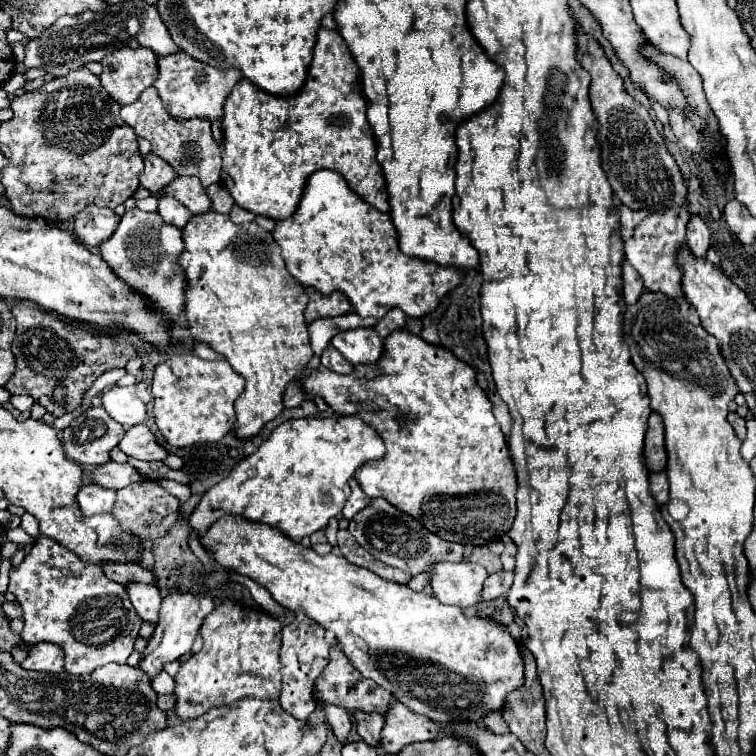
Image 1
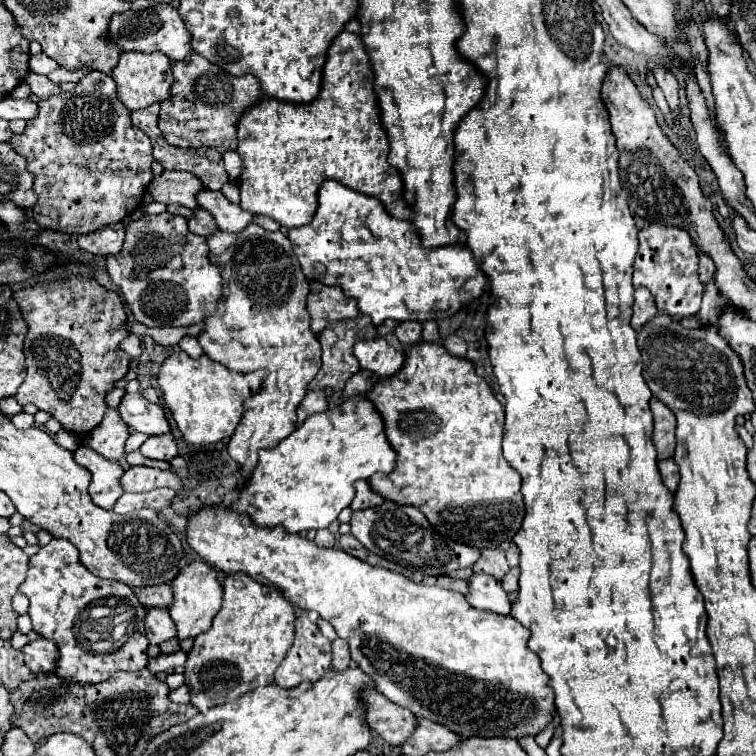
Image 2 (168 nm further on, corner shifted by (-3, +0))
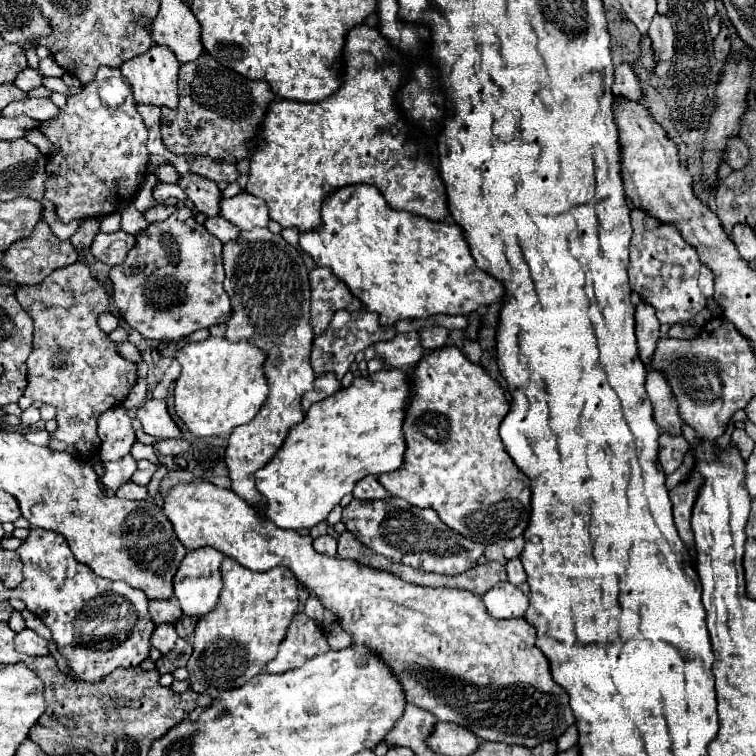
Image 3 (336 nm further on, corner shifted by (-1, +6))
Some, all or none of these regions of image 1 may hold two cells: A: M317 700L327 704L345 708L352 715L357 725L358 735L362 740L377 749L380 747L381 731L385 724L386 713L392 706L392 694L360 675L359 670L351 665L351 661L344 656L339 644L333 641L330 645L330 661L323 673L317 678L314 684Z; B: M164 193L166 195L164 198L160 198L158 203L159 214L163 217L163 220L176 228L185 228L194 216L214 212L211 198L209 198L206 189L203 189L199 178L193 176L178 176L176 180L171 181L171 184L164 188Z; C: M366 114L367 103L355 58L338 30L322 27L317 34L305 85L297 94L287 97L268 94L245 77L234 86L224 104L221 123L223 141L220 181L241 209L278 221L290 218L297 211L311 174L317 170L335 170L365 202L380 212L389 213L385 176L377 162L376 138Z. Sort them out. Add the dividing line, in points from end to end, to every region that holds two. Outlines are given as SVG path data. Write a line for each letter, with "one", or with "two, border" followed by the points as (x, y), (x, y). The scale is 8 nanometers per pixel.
A: two, border (351, 714), (355, 711), (363, 711), (375, 712), (383, 716)
B: two, border (165, 195), (171, 195), (178, 199), (194, 215)
C: one

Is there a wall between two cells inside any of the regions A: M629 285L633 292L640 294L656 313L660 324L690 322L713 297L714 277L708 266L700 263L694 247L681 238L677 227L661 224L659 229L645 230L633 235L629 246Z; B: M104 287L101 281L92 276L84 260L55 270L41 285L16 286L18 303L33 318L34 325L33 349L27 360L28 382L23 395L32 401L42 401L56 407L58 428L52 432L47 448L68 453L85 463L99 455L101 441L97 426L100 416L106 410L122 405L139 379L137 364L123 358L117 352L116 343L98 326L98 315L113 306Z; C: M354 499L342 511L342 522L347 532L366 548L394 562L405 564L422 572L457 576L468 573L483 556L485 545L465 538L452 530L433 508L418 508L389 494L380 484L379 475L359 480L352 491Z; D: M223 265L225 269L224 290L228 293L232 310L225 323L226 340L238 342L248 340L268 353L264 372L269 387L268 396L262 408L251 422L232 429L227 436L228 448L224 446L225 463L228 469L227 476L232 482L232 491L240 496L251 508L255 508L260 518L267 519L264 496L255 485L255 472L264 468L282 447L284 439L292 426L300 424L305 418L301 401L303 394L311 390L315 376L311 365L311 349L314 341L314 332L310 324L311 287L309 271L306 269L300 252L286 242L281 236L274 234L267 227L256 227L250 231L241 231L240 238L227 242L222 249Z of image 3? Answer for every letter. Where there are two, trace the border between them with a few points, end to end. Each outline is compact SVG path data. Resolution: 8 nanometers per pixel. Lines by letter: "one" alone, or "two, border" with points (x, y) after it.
A: two, border (701, 265), (697, 283), (699, 290), (707, 298)
B: one
C: two, border (390, 496), (382, 499), (354, 498)
D: one

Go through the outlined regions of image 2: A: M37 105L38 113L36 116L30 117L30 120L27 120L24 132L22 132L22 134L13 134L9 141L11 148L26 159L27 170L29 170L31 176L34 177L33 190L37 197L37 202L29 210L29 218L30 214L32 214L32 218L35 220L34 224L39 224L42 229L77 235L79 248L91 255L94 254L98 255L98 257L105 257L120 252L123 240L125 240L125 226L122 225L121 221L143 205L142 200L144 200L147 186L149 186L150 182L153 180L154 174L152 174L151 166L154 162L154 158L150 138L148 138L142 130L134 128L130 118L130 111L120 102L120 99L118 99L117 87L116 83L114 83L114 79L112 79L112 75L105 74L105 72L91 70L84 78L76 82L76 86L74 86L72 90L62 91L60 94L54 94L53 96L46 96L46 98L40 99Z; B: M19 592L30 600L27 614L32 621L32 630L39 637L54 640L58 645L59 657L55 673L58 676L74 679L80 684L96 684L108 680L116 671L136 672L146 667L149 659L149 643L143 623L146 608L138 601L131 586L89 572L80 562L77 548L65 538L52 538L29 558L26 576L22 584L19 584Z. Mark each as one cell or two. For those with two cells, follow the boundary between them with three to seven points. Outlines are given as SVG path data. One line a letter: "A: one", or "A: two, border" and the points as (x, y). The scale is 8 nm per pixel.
A: two, border (120, 222), (107, 223), (97, 229), (77, 235)
B: one

